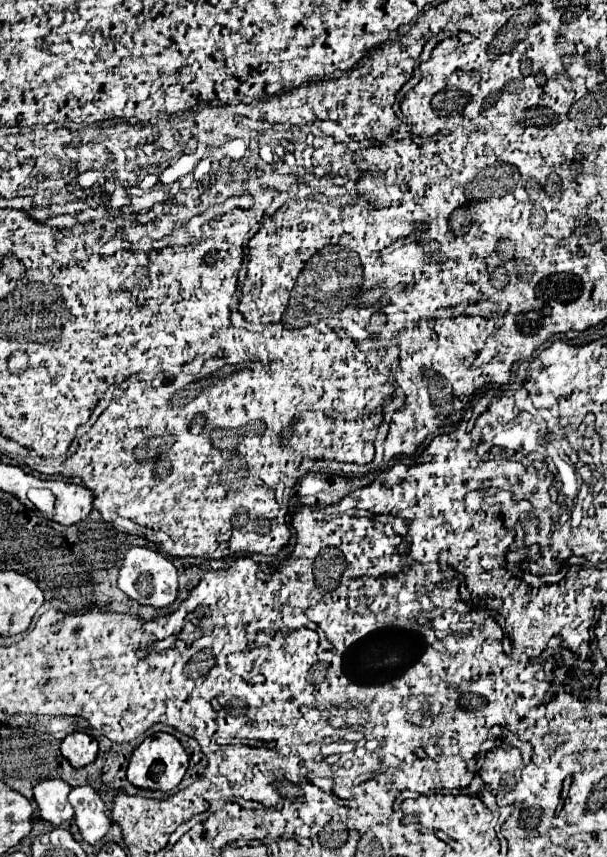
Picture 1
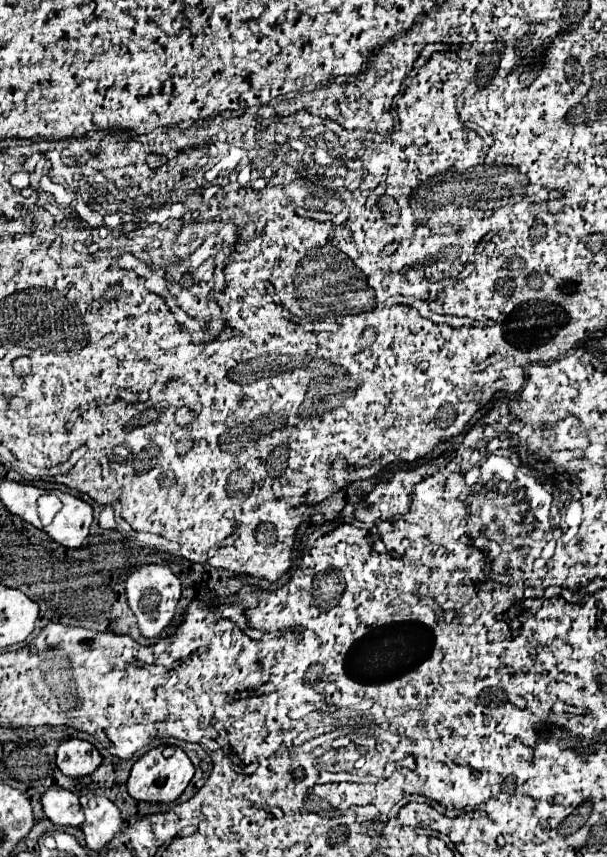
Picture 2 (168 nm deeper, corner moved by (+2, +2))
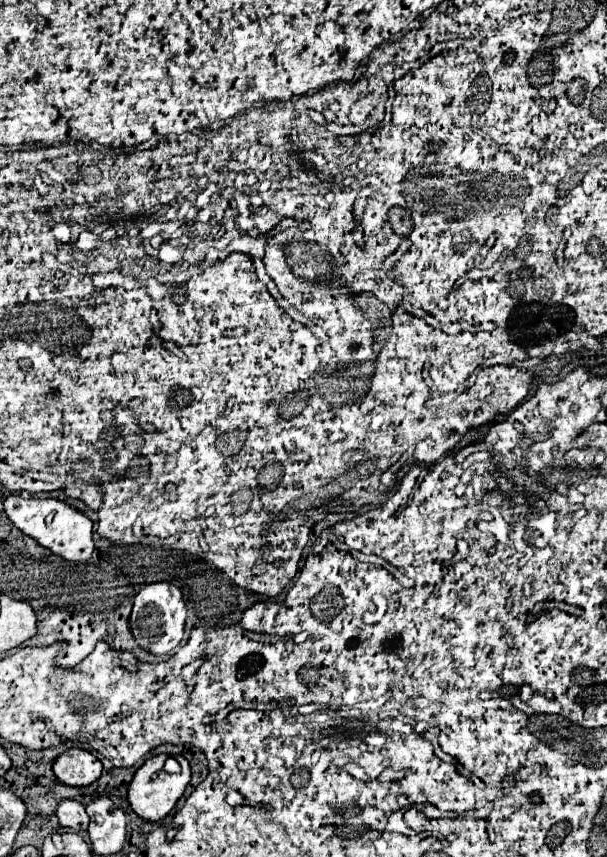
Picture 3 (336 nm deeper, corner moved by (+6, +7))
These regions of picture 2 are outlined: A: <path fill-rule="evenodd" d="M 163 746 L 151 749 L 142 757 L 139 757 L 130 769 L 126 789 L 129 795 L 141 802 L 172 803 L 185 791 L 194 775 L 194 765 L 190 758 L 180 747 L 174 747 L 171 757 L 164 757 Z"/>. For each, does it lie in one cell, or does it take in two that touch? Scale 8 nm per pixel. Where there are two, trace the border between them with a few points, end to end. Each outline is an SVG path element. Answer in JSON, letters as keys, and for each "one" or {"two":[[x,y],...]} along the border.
{"A":"one"}

